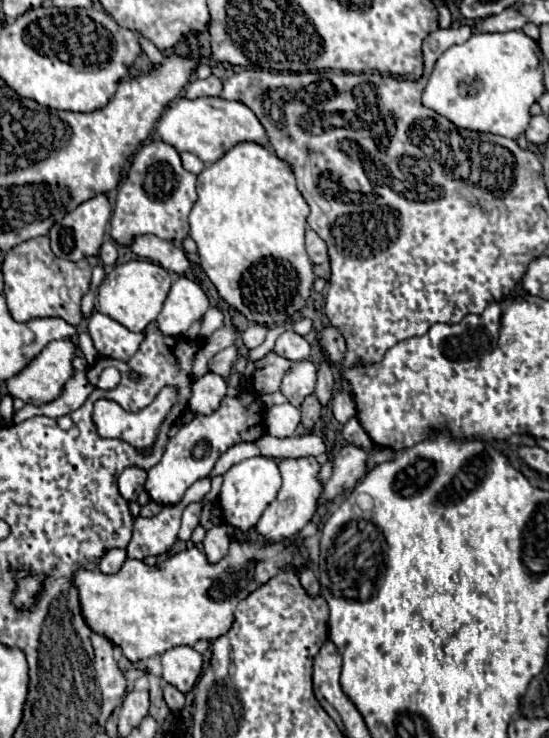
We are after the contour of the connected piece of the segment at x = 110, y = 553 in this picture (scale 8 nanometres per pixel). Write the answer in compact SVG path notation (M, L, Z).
M109 548L109 550L101 556L101 560L99 560L99 570L101 570L103 574L113 574L113 572L117 572L117 570L123 566L125 558L127 558L125 550L121 550L121 548Z

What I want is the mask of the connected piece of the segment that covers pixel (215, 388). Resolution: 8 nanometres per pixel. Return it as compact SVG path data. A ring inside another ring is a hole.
M205 374L205 376L193 380L189 406L195 412L211 414L213 410L217 410L217 406L221 402L221 398L225 396L225 392L227 392L227 386L225 386L221 376Z

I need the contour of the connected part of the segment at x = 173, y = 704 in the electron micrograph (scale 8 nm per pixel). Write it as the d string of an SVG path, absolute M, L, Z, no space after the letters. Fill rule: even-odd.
M163 684L163 696L165 696L167 706L169 706L173 712L181 712L181 710L183 710L183 706L185 706L185 696L183 696L177 688L173 688L173 686L169 686L169 684Z

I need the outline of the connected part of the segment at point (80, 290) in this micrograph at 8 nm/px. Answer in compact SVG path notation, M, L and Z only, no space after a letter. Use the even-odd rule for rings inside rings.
M39 236L5 252L1 272L5 276L5 298L15 322L27 322L33 318L63 318L71 326L79 326L81 298L89 290L91 270L99 264L99 258L83 258L79 262L61 260L51 252L49 238Z

